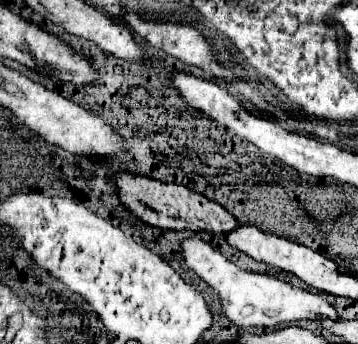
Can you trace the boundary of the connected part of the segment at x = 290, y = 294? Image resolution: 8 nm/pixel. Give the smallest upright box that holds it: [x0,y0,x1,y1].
[181,238,339,328]

